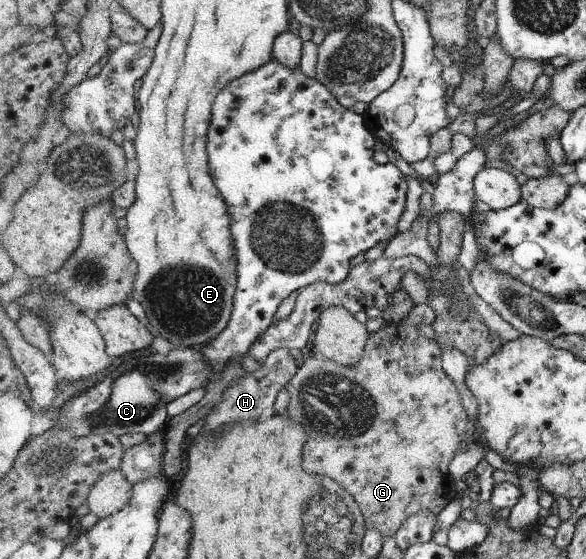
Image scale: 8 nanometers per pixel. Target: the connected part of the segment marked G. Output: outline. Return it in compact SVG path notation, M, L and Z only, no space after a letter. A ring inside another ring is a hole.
M389 323L384 329L371 333L366 344L366 352L363 353L362 360L356 365L343 366L334 360L325 359L320 355L311 356L298 368L298 372L294 374L294 378L290 384L286 385L289 396L291 396L291 389L301 389L300 398L303 404L301 412L309 420L309 448L313 448L313 450L307 450L307 456L303 455L305 470L308 473L325 475L332 478L348 493L351 493L364 516L366 530L378 530L385 539L389 536L393 537L408 516L417 514L422 510L430 510L438 515L447 506L449 496L453 494L451 492L453 490L451 484L447 486L450 473L450 470L447 470L447 466L450 466L450 462L457 456L459 444L463 440L466 440L465 436L467 436L467 422L469 422L469 418L463 407L463 403L461 403L461 395L459 395L455 384L441 367L442 350L443 346L435 339L421 335L417 326L404 325L403 323Z

